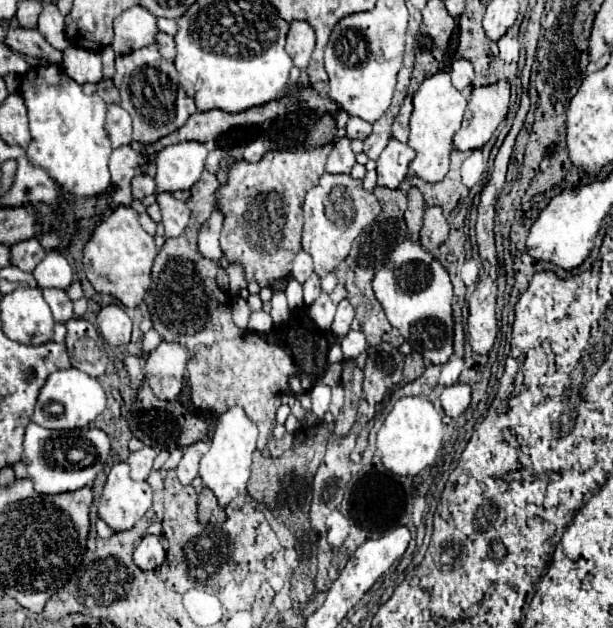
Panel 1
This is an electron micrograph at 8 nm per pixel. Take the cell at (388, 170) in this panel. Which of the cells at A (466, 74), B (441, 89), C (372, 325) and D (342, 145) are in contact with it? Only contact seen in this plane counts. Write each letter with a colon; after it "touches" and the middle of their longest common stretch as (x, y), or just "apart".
A: apart
B: touches (413, 157)
C: touches (387, 187)
D: apart

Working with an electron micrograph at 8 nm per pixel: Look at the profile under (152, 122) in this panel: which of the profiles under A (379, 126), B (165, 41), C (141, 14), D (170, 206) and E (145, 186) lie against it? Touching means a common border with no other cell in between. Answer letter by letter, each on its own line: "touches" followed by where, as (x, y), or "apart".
A: apart
B: touches (162, 54)
C: touches (135, 49)
D: apart
E: apart

